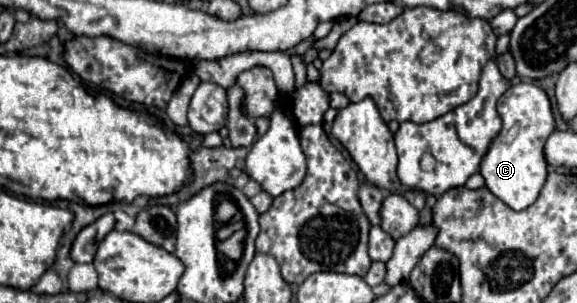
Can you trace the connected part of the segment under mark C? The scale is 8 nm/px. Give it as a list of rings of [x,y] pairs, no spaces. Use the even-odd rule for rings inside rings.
[[[518,83],[512,85],[498,99],[498,113],[504,121],[502,131],[490,143],[486,155],[480,163],[480,175],[484,177],[486,189],[502,199],[510,209],[524,211],[530,207],[546,181],[546,159],[544,159],[544,143],[548,135],[554,131],[554,115],[546,93],[534,83]]]

